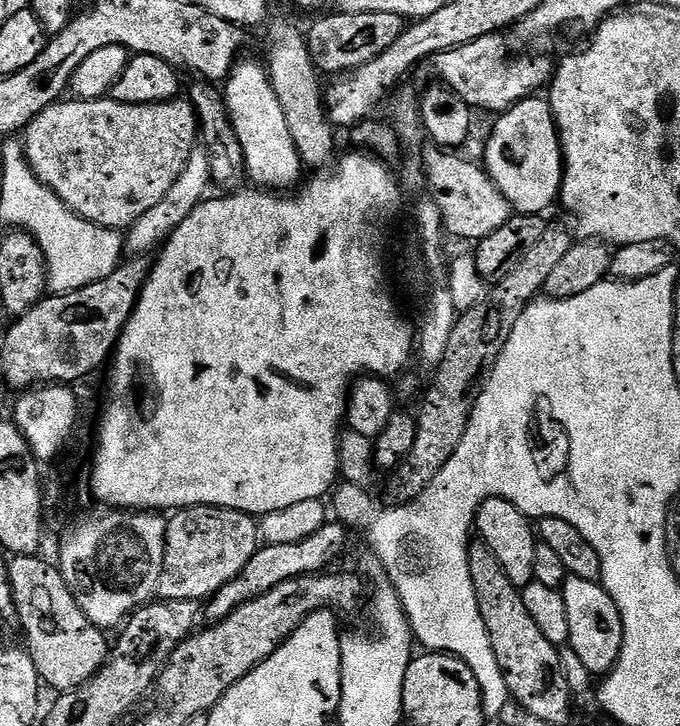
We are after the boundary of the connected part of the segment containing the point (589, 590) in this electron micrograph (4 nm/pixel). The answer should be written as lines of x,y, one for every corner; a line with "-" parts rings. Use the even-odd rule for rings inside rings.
569,576
564,582
562,589
564,601
566,602
566,614
570,621
570,638
567,647
578,654
578,659
582,661
582,666
593,674
607,674
612,671
612,667
618,662
620,651
622,650
622,614
618,614
618,606
614,598
597,581

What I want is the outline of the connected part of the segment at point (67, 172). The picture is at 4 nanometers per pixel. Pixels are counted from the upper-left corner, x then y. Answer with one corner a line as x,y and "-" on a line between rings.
64,98
51,104
22,133
24,159
34,175
74,214
103,228
126,230
146,210
158,206
174,186
198,140
198,121
191,99
177,98
164,104
123,104
111,98

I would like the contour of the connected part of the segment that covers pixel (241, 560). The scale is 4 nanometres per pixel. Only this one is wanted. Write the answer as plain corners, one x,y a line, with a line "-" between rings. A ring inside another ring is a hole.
209,504
173,511
166,530
159,599
207,601
222,586
226,586
238,576
243,576
245,566
250,562
250,558
254,558
256,549
261,547
261,544
257,517
246,512
239,512
233,508
215,508

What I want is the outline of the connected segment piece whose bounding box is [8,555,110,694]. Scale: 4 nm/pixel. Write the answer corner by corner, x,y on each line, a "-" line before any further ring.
15,556
8,563
8,577
11,590
14,593
14,602
17,623
21,624
24,632
26,651
31,654
34,666
38,670
41,681
57,693
71,692
72,689
82,686
90,678
94,678
96,671
108,660
110,642
107,641
105,631
93,626
83,614
77,600
70,594
65,579
62,578
57,565
52,565
41,559
40,556

